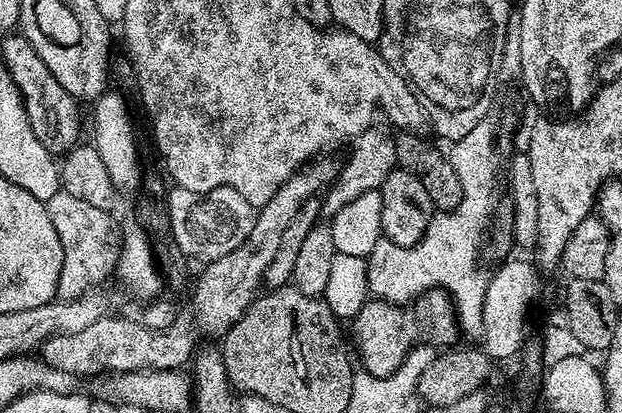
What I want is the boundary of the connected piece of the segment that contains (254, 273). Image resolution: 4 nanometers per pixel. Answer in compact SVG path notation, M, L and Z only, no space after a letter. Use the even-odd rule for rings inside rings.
M320 155L301 166L273 195L273 199L269 199L269 203L265 203L256 212L253 231L249 231L245 243L229 251L229 255L221 255L202 266L203 274L196 281L194 278L193 288L190 290L191 310L180 315L174 325L170 325L165 331L153 331L146 329L139 319L130 321L127 317L104 315L97 319L97 323L92 323L81 331L53 335L48 341L44 341L41 346L42 361L49 363L49 367L57 367L57 371L74 373L81 379L89 373L114 375L142 369L182 370L190 366L201 342L204 339L222 339L229 327L233 327L233 323L241 319L241 315L255 300L260 292L259 285L264 284L265 271L269 263L273 263L277 247L281 247L281 235L285 235L285 227L289 227L293 215L301 211L301 203L322 194L328 185L333 184L339 174L340 162L330 161L329 158L330 156Z

